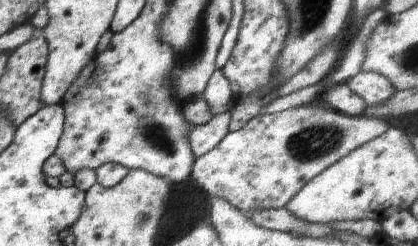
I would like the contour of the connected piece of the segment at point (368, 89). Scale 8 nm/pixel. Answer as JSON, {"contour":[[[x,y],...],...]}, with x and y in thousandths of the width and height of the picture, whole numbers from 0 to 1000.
{"contour":[[[859,289],[828,341],[873,407],[878,431],[907,431],[945,382],[940,341],[902,297]]]}

